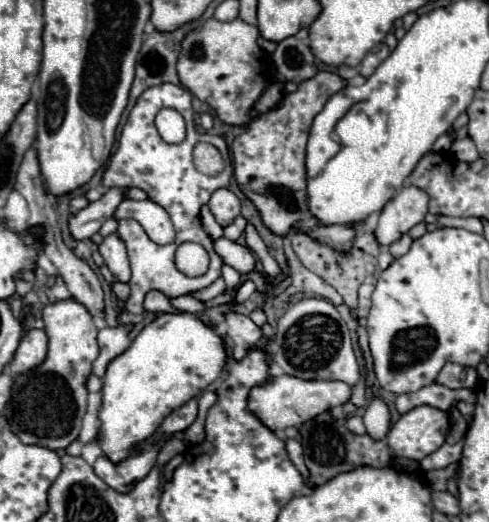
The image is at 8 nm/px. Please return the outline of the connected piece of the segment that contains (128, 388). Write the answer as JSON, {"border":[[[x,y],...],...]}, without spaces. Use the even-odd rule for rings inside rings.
{"border":[[[159,315],[151,321],[131,347],[107,365],[97,413],[97,443],[103,455],[109,461],[125,461],[133,447],[149,439],[173,409],[179,409],[201,389],[221,379],[225,359],[223,337],[195,315]]]}

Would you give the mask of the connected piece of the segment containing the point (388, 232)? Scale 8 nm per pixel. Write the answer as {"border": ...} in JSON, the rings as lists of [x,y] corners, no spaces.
{"border":[[[409,185],[399,191],[397,197],[393,197],[385,209],[381,211],[379,223],[373,231],[377,237],[377,243],[381,247],[389,247],[391,243],[399,241],[409,229],[417,223],[421,223],[427,215],[427,193]]]}

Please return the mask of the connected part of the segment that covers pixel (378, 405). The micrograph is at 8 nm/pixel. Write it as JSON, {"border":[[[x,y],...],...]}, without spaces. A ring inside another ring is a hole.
{"border":[[[373,399],[363,415],[367,435],[373,437],[373,441],[385,439],[389,425],[391,425],[391,415],[389,415],[389,405],[383,399]]]}

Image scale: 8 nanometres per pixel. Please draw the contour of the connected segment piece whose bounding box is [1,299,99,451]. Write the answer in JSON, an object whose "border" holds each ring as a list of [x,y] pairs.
{"border":[[[75,299],[49,303],[43,309],[43,321],[49,337],[49,353],[39,367],[15,377],[11,399],[1,415],[23,443],[59,451],[79,437],[81,421],[87,413],[85,383],[91,375],[91,363],[99,353],[97,327],[89,311]]]}

